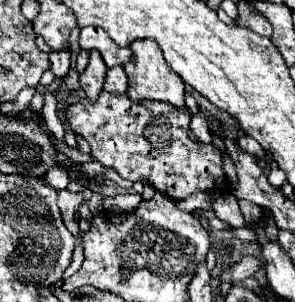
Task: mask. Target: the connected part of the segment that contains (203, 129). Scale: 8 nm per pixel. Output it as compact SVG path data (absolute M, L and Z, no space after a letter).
M199 109L199 112L192 118L190 129L199 141L203 143L212 143L208 120L201 109Z

